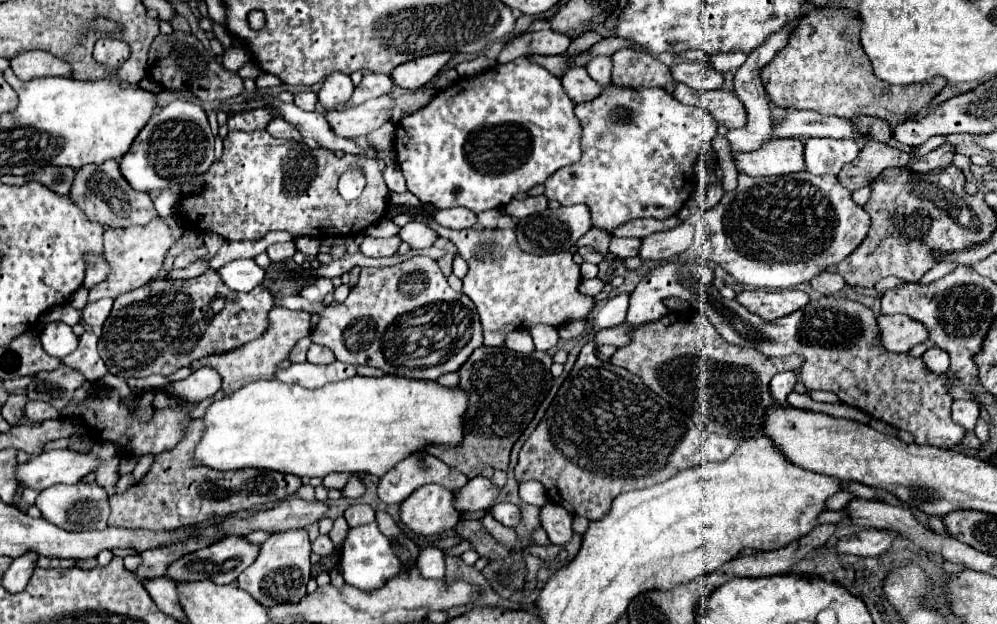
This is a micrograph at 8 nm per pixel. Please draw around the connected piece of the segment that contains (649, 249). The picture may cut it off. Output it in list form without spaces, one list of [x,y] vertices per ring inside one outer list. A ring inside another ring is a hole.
[[[685,220],[679,228],[673,228],[671,232],[657,232],[641,240],[639,258],[643,260],[669,260],[671,256],[677,256],[685,252],[691,246],[693,240],[693,228],[691,222]]]

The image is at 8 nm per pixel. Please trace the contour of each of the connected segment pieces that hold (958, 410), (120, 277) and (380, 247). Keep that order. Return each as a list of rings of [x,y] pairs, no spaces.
[[[955,400],[953,402],[953,420],[963,426],[965,432],[973,432],[979,418],[979,404],[973,400]]]
[[[161,216],[153,218],[145,226],[129,226],[129,228],[107,228],[105,230],[105,260],[111,262],[111,276],[99,284],[99,288],[89,290],[89,302],[95,302],[99,298],[117,298],[123,292],[135,290],[149,280],[157,276],[157,272],[163,268],[165,256],[169,248],[175,244],[175,236],[171,232],[171,226],[165,224]]]
[[[365,236],[359,250],[365,256],[393,256],[399,248],[401,240],[397,236],[391,238],[373,238],[373,236]]]

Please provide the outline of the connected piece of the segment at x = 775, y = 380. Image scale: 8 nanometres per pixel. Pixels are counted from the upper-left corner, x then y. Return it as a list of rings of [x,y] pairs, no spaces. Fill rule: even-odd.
[[[781,372],[781,374],[775,374],[769,382],[769,392],[771,392],[771,398],[775,398],[777,402],[785,404],[785,398],[787,394],[793,390],[797,382],[797,376],[795,372]]]

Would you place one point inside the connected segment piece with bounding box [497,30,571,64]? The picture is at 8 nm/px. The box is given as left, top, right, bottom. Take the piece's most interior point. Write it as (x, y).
(547, 42)

